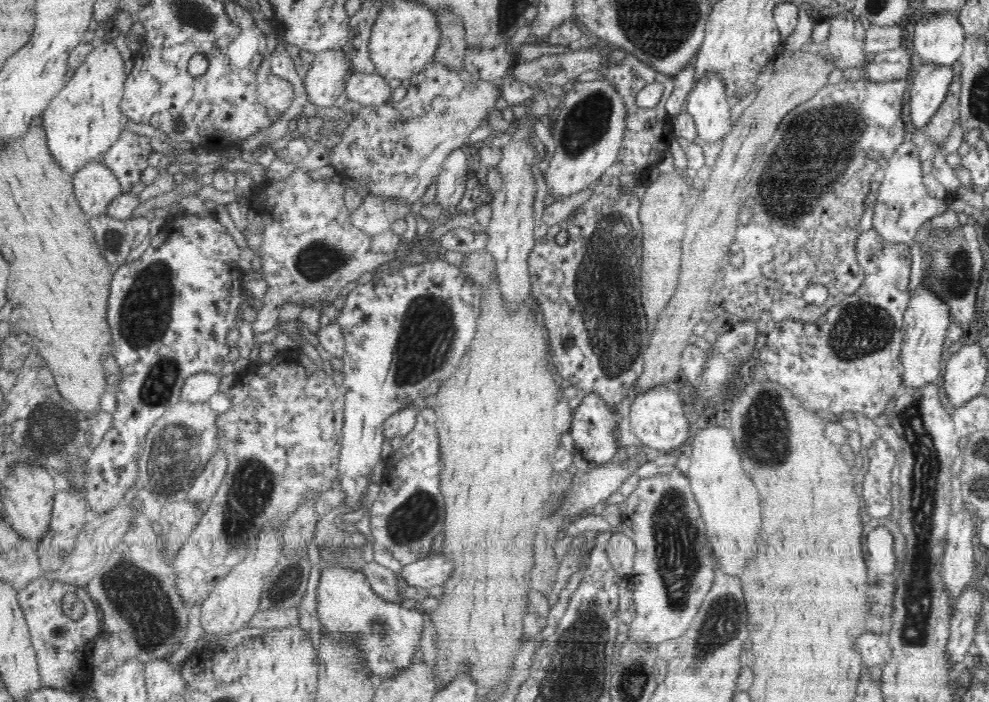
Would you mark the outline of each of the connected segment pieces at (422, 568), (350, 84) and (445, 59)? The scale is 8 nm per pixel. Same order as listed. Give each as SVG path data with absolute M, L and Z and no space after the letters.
M432 553L423 560L402 566L401 575L405 580L402 585L406 584L434 593L436 586L442 584L452 574L452 570L454 566L446 556Z
M351 72L345 83L345 93L355 108L387 105L392 92L388 82L377 74Z
M440 12L440 46L433 56L438 64L446 66L450 72L460 74L463 71L464 50L466 50L466 38L464 38L464 26L462 20L456 14Z

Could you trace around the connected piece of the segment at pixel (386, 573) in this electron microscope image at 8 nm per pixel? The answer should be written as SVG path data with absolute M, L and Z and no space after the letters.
M372 561L366 563L362 571L365 574L367 583L380 598L389 602L399 602L402 600L401 585L396 574L390 568Z

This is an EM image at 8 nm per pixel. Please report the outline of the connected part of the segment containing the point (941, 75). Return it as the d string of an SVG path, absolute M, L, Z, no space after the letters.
M916 63L916 76L910 77L910 118L914 130L924 128L940 108L953 82L951 66Z

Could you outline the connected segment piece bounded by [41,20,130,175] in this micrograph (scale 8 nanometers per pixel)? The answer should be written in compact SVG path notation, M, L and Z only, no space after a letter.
M112 20L109 35L86 56L76 70L69 73L64 86L50 100L42 117L42 126L50 154L70 174L84 168L92 160L101 160L123 133L125 118L120 110L130 65L129 49L116 33Z

